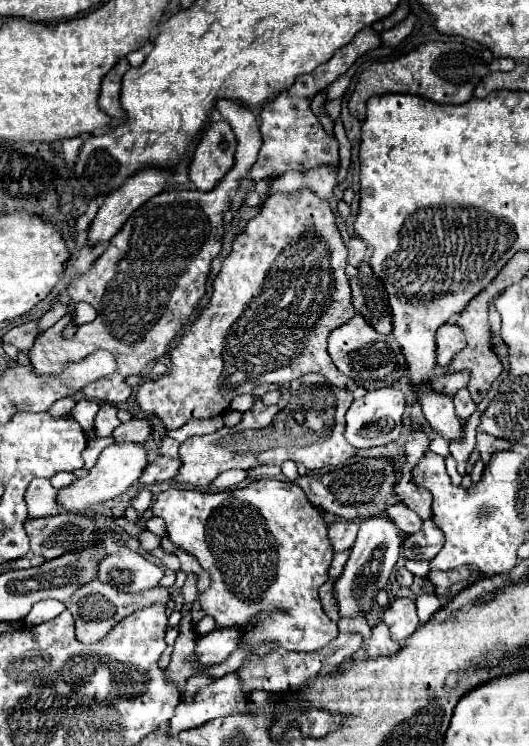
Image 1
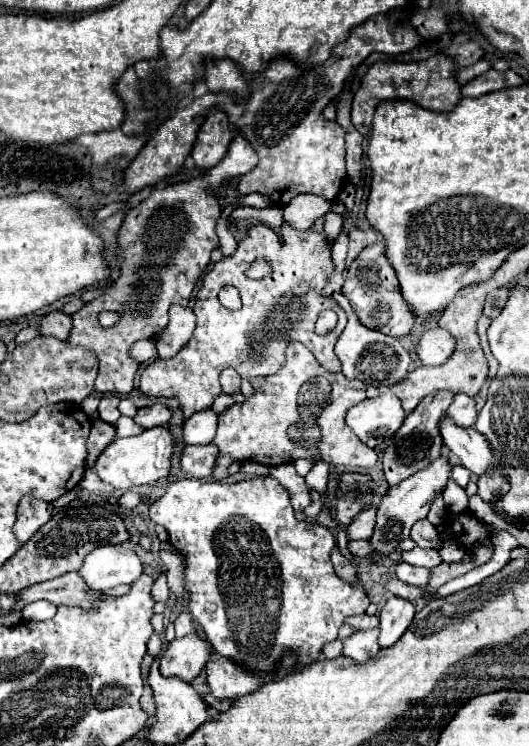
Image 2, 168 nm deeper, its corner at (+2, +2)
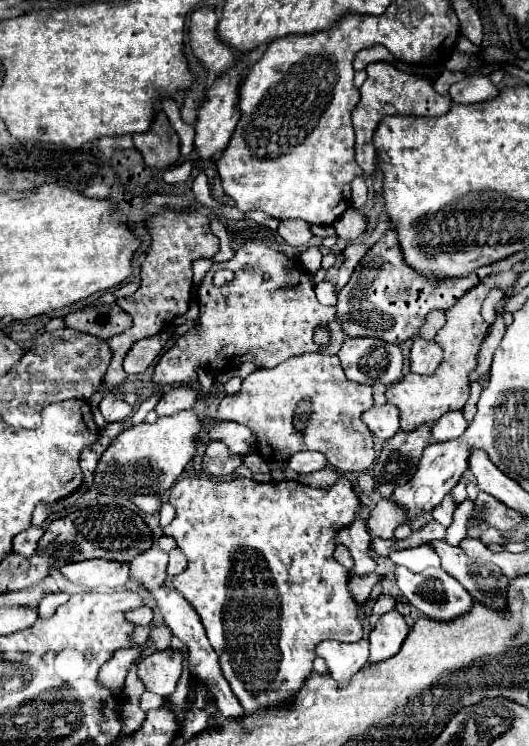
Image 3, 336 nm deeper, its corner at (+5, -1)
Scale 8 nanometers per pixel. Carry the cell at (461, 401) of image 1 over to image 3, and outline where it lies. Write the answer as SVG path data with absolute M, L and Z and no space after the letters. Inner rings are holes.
M450 410L450 414L444 414L438 422L432 426L432 440L434 442L446 442L460 438L468 428L468 422L464 418L462 410Z

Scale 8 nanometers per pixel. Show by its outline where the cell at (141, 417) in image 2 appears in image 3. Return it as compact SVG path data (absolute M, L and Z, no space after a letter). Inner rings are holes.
M174 388L174 390L166 392L160 398L160 402L156 404L154 412L158 416L172 416L176 412L190 410L194 400L196 400L196 390L192 390L192 388Z

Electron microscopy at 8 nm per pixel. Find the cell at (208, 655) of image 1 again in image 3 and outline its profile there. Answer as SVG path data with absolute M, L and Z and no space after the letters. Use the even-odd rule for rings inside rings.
M156 650L138 662L138 676L144 682L146 690L160 696L170 696L182 674L182 664L184 654L180 650Z

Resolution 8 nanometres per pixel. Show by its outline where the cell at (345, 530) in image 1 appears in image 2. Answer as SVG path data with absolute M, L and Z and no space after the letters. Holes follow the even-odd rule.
M367 507L367 509L363 509L363 511L353 519L353 523L347 527L349 539L369 539L369 535L373 535L375 515L377 515L377 507Z

